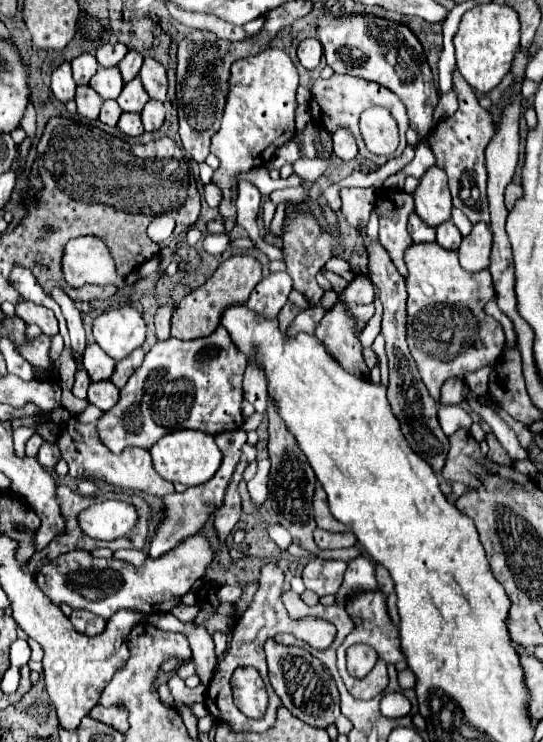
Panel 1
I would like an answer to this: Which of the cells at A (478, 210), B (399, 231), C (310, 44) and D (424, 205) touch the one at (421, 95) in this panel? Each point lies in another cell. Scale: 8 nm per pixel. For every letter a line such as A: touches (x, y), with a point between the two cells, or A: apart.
A: touches (430, 146)
B: touches (393, 189)
C: touches (320, 43)
D: touches (426, 170)

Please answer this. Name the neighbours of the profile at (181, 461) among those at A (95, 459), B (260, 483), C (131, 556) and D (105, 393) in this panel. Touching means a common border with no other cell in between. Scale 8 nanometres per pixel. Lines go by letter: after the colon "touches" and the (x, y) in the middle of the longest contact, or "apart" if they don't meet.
A: touches (156, 470)
B: apart
C: apart
D: apart

